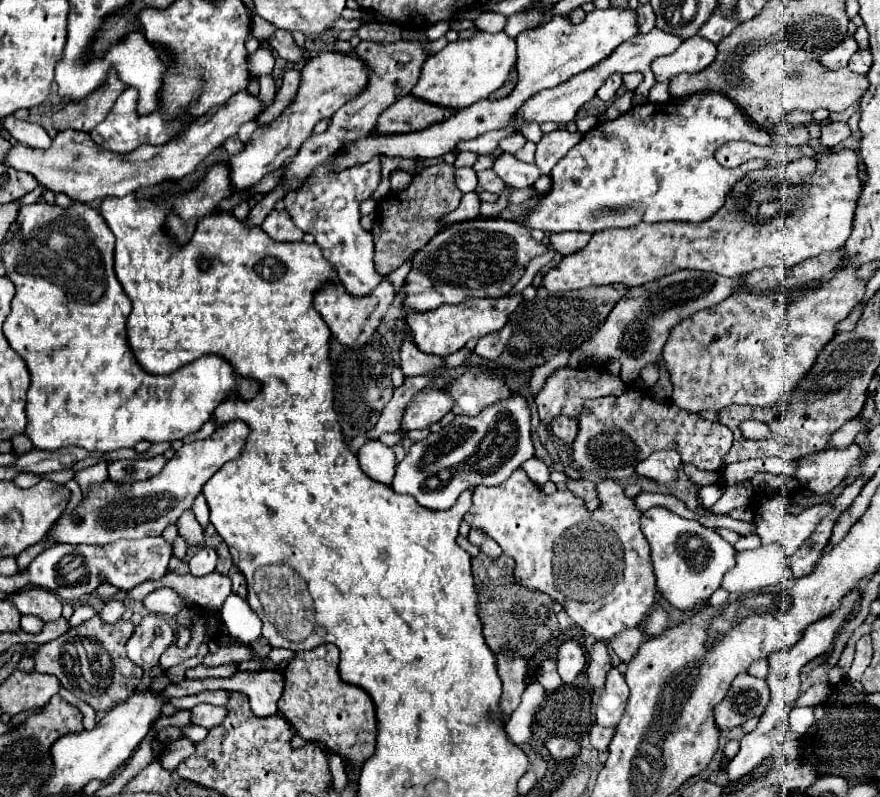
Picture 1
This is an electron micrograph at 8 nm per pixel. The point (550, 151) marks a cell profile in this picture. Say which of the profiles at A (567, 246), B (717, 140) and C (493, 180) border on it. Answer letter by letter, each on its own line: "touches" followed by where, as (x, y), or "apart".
A: apart
B: touches (565, 154)
C: apart

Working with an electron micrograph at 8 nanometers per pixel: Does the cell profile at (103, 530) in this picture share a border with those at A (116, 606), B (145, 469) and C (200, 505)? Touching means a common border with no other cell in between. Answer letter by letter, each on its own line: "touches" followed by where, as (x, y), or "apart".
A: apart
B: touches (139, 481)
C: touches (194, 499)

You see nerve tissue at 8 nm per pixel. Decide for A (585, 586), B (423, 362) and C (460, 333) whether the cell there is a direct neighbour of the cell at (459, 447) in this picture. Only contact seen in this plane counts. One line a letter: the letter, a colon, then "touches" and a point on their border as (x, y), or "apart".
A: touches (496, 485)
B: apart
C: apart

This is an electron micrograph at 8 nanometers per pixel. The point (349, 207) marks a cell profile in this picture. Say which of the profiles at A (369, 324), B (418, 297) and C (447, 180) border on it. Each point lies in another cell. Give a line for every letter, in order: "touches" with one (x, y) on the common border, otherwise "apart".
A: touches (358, 295)
B: apart
C: touches (373, 255)

